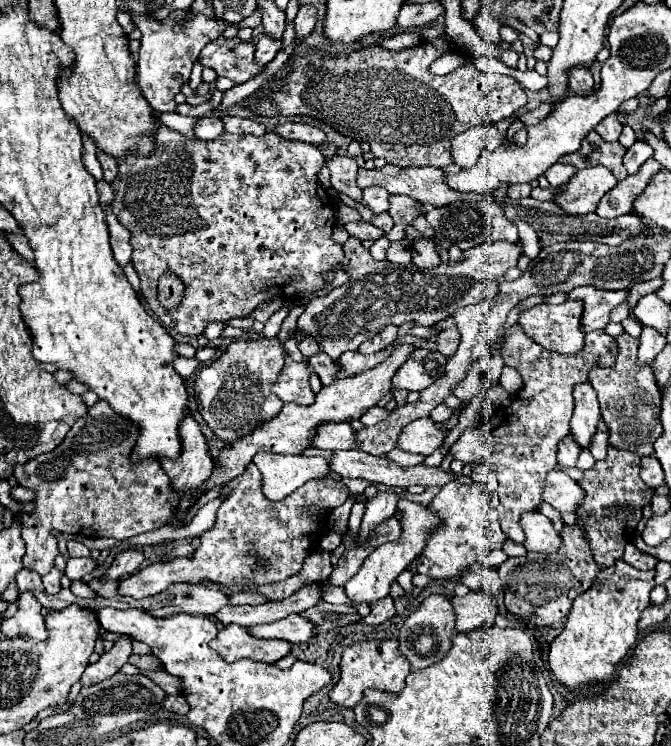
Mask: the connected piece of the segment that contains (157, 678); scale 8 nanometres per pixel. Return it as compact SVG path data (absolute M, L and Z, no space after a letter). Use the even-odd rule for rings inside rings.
M164 670L162 672L142 672L142 674L152 678L154 682L158 682L164 688L164 692L168 692L168 694L180 694L182 692L182 680L178 676L172 676Z

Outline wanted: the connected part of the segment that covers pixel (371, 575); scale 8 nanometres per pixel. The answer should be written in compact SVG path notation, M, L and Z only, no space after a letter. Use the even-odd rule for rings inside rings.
M398 500L398 510L404 514L402 518L402 538L396 542L388 542L378 546L360 566L360 570L346 582L346 596L350 598L352 604L372 604L376 600L382 600L390 594L390 586L394 584L394 580L398 578L400 572L404 572L408 568L408 564L422 552L424 542L428 538L428 532L432 528L436 528L436 524L440 524L440 520L436 520L436 516L432 516L432 512L426 506L420 506L416 502L410 500Z

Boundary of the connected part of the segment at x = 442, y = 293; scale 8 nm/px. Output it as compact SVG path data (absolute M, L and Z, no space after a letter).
M348 238L344 242L344 254L350 266L350 280L340 288L330 290L324 298L312 298L306 310L298 318L300 336L310 336L320 344L332 360L338 360L346 350L358 350L358 346L372 338L384 324L416 322L420 326L432 326L450 318L458 308L492 300L496 296L502 276L518 264L522 256L520 242L516 244L480 244L472 248L472 256L460 262L440 264L432 270L416 268L414 264L374 262L362 240Z

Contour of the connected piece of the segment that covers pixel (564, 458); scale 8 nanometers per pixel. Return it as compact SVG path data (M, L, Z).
M566 436L560 444L558 444L558 464L562 468L570 468L576 466L578 454L582 452L582 448L572 440L572 436Z

